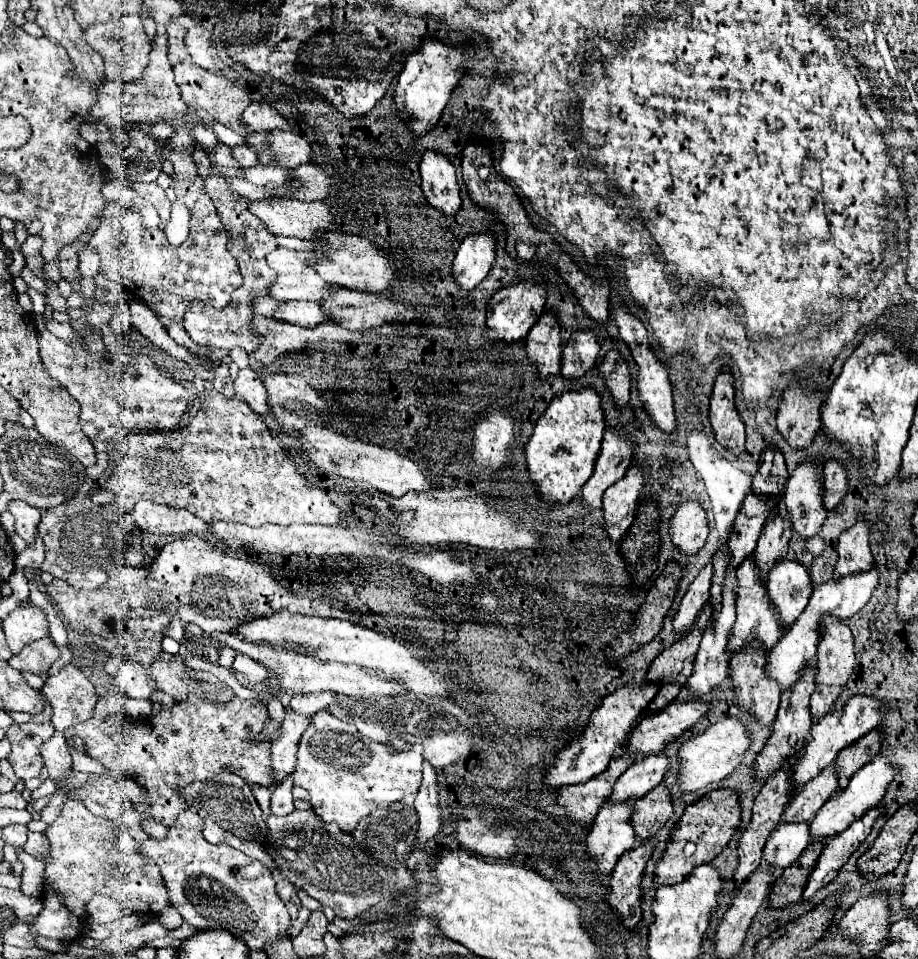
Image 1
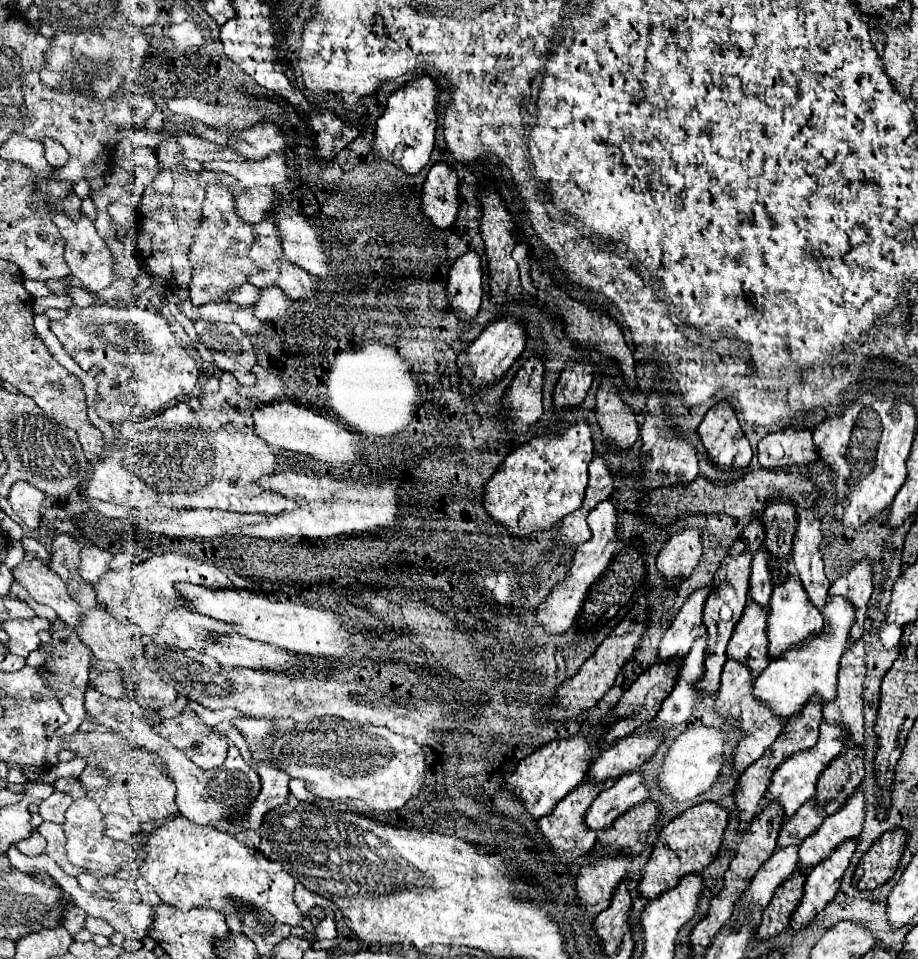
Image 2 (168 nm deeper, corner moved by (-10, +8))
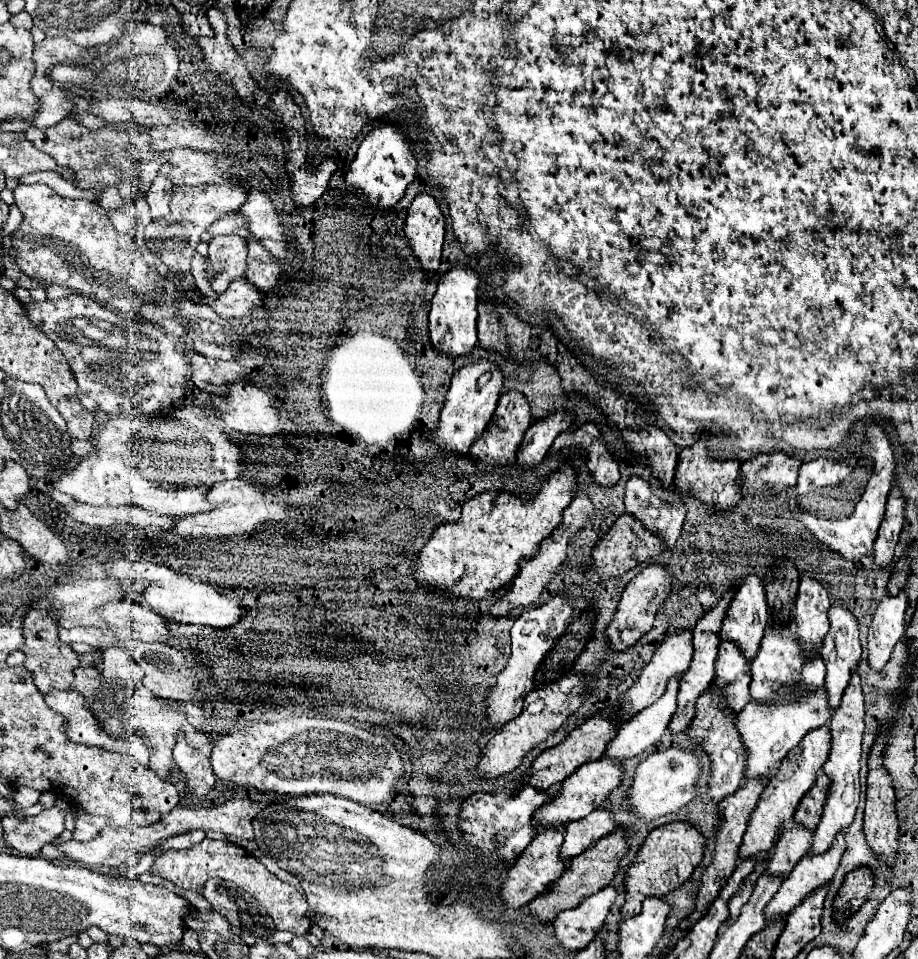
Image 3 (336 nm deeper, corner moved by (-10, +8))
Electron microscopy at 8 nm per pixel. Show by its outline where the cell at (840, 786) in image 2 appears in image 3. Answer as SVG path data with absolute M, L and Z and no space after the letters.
M820 774L818 780L814 782L814 786L800 800L800 804L794 812L794 822L808 828L808 830L816 830L820 816L822 816L822 806L828 796L826 792L828 792L828 778L824 774Z

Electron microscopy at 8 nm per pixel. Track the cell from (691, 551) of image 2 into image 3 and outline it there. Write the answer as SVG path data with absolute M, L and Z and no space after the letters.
M652 564L652 566L644 568L634 580L628 582L628 586L622 592L622 598L618 602L612 622L604 628L604 636L606 636L608 648L612 652L622 652L622 650L634 646L640 640L640 636L652 628L656 610L670 596L670 576L672 574L668 570L664 570L660 564Z

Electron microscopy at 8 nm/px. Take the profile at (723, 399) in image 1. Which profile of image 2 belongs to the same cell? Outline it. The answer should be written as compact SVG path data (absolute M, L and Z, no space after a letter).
M720 400L706 412L698 428L698 434L712 462L718 464L720 468L728 470L750 464L752 460L750 442L742 432L736 412L728 400Z

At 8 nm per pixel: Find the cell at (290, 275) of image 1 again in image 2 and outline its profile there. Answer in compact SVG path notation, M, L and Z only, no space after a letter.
M258 236L252 250L250 250L250 258L256 260L264 268L264 274L252 276L250 282L256 284L258 288L276 286L276 280L280 276L278 262L284 260L284 250L282 250L280 238L276 238L276 236Z

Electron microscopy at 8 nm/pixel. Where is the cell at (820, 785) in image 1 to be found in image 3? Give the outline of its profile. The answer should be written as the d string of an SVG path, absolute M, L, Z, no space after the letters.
M786 828L782 836L776 842L774 858L768 864L768 874L776 878L786 878L792 868L798 864L800 858L808 854L808 848L812 846L812 832L804 832L804 828Z

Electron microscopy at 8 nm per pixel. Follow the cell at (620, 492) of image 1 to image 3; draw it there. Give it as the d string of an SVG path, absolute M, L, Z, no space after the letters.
M560 594L550 598L544 606L538 606L534 610L522 612L520 618L516 618L510 634L512 634L512 654L508 666L498 674L496 684L488 692L488 706L486 706L486 718L488 718L488 730L498 730L512 718L516 718L522 710L524 696L534 686L534 674L538 666L542 664L548 650L554 646L554 642L564 634L568 620L572 616L572 602L568 594Z

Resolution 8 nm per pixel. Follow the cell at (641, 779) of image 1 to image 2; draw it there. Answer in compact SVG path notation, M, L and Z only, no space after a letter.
M634 770L620 776L612 788L600 792L584 816L584 822L592 830L612 826L612 822L624 814L628 808L644 802L648 798L648 788L644 786L644 772Z

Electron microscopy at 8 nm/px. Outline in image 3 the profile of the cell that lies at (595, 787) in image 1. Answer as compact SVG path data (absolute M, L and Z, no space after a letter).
M560 830L556 832L538 832L534 840L524 848L524 852L518 856L516 864L508 870L502 886L500 886L500 900L510 908L520 908L534 900L536 896L544 894L554 880L558 880L564 874L564 862L560 860L560 846L564 842L564 836Z

